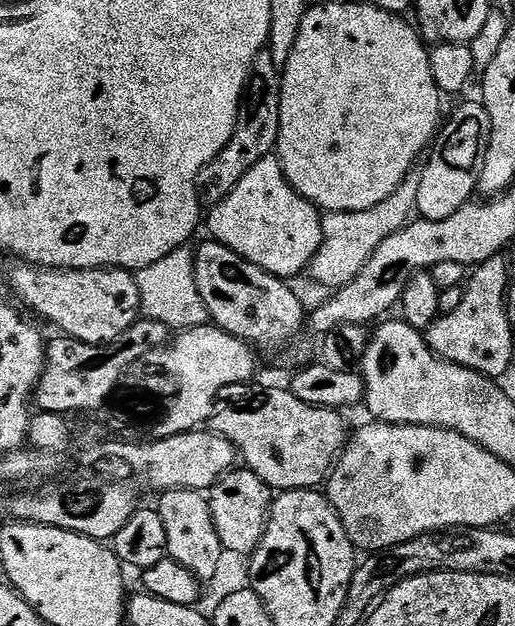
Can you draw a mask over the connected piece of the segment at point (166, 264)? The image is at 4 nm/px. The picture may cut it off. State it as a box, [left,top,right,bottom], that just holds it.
[135,245,209,329]

